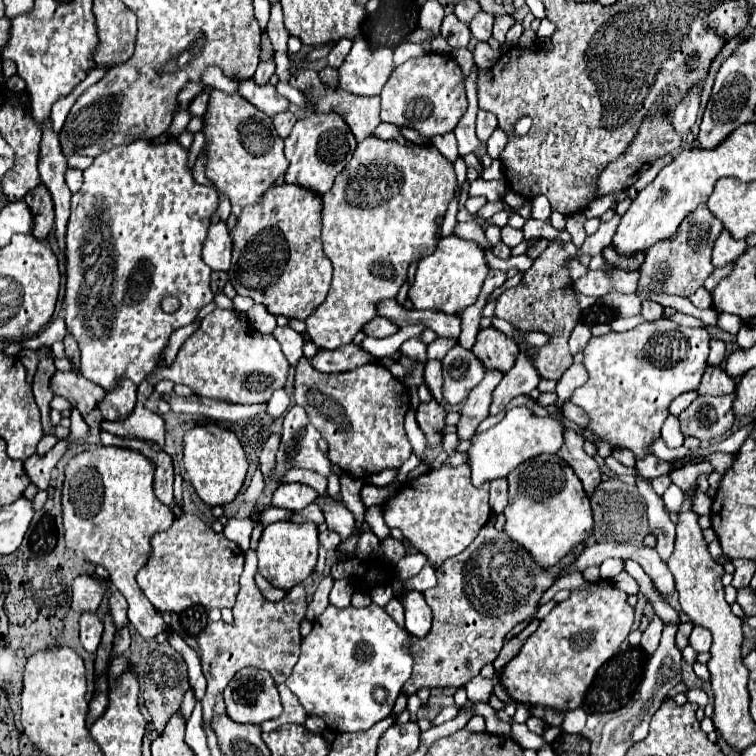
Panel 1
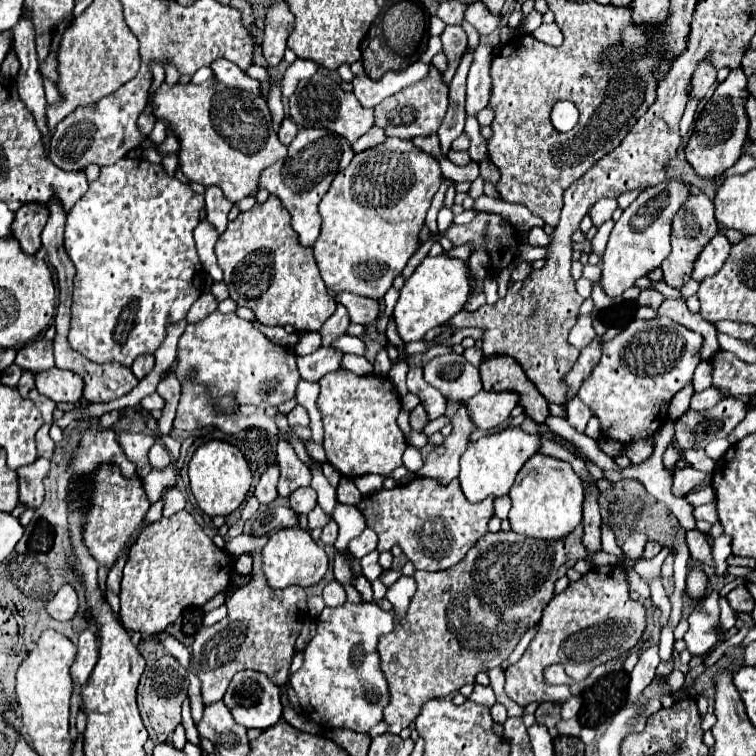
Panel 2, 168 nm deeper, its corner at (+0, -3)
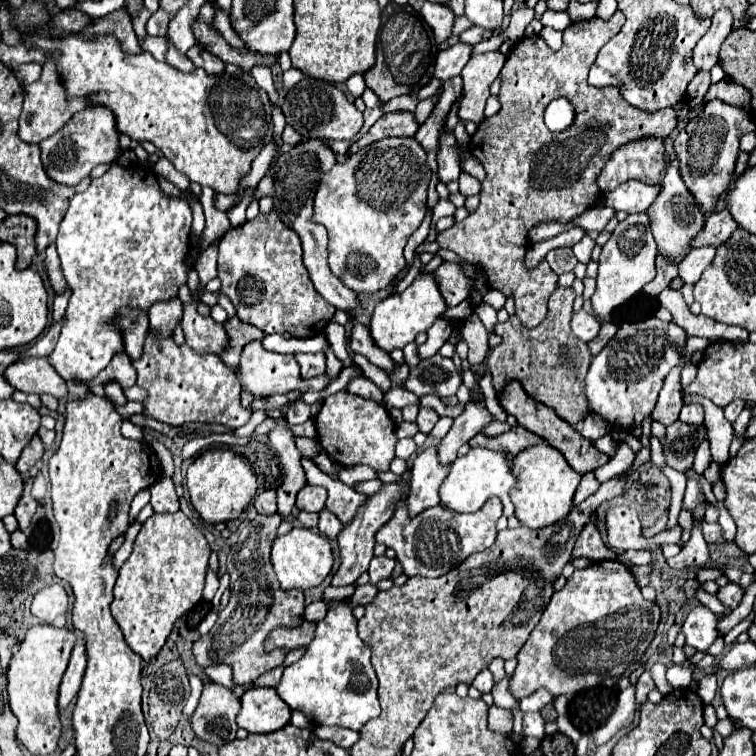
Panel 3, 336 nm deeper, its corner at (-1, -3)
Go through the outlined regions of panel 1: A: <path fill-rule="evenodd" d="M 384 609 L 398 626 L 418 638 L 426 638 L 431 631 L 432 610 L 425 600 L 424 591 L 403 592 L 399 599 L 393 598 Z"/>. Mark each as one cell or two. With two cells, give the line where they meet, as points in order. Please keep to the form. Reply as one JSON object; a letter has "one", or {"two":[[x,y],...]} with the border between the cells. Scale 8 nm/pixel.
{"A":{"two":[[398,599],[404,610],[404,627]]}}

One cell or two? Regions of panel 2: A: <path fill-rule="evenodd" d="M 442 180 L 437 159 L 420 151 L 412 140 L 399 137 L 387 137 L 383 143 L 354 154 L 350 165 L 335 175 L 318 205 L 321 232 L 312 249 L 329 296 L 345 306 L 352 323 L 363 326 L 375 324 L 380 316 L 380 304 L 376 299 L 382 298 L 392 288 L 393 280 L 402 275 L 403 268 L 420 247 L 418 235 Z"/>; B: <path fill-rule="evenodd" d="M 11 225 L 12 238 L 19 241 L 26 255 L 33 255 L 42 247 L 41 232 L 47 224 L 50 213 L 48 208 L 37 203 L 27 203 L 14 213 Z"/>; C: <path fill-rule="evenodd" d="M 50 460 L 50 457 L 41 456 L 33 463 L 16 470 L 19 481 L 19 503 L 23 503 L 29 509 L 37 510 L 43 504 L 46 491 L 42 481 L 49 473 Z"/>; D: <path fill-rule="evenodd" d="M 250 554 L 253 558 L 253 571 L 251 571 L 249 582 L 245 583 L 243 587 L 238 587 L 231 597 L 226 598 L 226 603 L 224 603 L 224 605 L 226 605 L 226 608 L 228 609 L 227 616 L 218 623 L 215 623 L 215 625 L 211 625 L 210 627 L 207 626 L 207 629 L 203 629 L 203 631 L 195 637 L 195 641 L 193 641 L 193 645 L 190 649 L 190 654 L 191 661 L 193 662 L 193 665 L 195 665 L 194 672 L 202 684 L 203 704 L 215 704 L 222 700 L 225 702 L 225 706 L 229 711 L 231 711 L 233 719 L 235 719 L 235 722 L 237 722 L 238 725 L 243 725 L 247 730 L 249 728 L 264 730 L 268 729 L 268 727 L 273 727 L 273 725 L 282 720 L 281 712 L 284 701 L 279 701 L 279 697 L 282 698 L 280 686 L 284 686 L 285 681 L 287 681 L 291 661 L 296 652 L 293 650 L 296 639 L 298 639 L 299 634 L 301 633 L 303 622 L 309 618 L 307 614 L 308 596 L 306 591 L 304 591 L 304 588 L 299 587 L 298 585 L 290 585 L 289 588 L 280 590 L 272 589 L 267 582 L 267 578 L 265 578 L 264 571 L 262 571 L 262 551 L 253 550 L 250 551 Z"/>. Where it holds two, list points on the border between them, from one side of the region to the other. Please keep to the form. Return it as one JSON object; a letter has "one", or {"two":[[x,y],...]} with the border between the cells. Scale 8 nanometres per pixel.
{"A":{"two":[[334,297],[338,292],[348,291],[376,298]]},"B":"one","C":"one","D":{"two":[[279,686],[262,672],[247,668],[239,670],[232,677],[223,693],[222,699]]}}

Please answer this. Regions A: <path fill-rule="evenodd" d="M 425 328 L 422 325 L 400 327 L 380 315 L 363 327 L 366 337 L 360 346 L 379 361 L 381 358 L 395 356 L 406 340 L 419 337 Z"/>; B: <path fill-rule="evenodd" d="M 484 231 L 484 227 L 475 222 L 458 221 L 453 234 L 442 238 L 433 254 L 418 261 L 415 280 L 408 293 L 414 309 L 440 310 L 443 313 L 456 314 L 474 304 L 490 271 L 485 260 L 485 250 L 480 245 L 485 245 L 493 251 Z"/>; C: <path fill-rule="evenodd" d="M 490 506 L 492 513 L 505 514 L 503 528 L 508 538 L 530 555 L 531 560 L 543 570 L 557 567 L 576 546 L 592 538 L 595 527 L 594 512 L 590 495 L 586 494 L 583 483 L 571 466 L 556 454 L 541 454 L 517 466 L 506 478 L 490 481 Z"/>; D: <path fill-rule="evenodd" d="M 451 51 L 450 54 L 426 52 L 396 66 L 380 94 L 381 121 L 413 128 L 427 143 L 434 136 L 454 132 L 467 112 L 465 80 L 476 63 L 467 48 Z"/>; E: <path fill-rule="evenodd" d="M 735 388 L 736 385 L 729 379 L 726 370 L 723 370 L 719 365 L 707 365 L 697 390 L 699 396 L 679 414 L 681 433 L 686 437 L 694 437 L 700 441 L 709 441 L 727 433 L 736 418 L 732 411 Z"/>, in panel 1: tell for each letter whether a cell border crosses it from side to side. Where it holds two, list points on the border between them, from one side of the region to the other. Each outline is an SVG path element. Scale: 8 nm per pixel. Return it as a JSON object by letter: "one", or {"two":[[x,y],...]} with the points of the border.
{"A":{"two":[[400,327],[397,331],[385,337],[370,335],[366,337]]},"B":{"two":[[453,234],[464,239],[471,239],[480,244]]},"C":{"two":[[506,478],[507,503],[502,511]]},"D":{"two":[[450,53],[460,67],[465,79]]},"E":{"two":[[732,394],[715,395],[699,395]]}}

